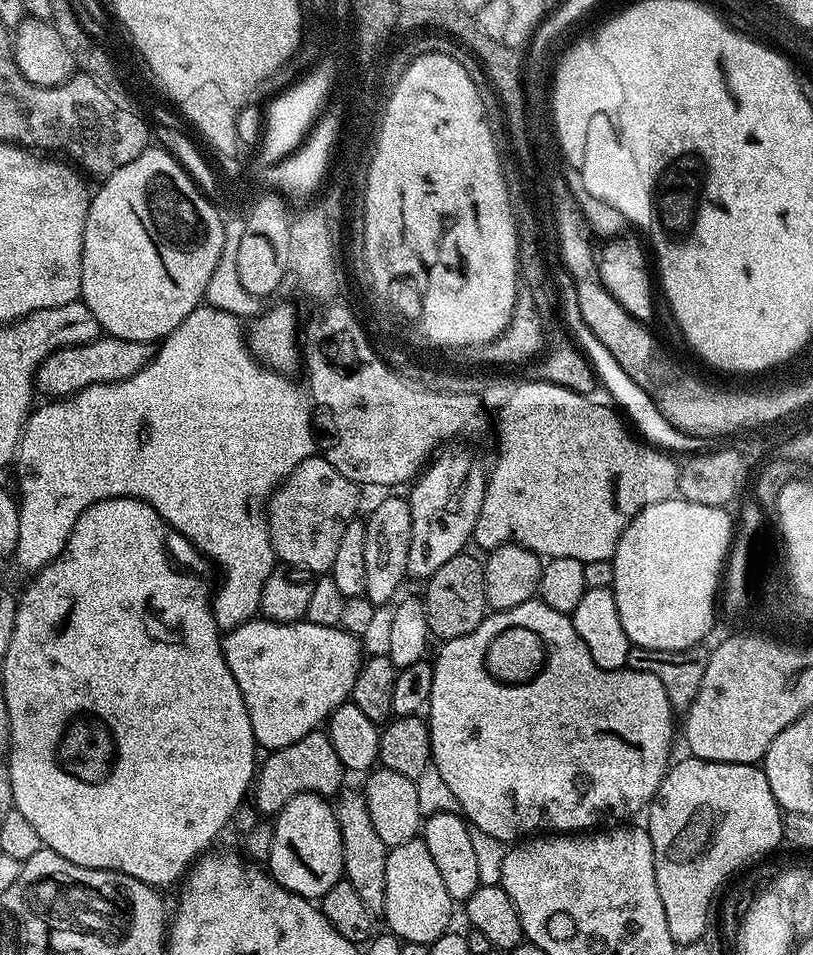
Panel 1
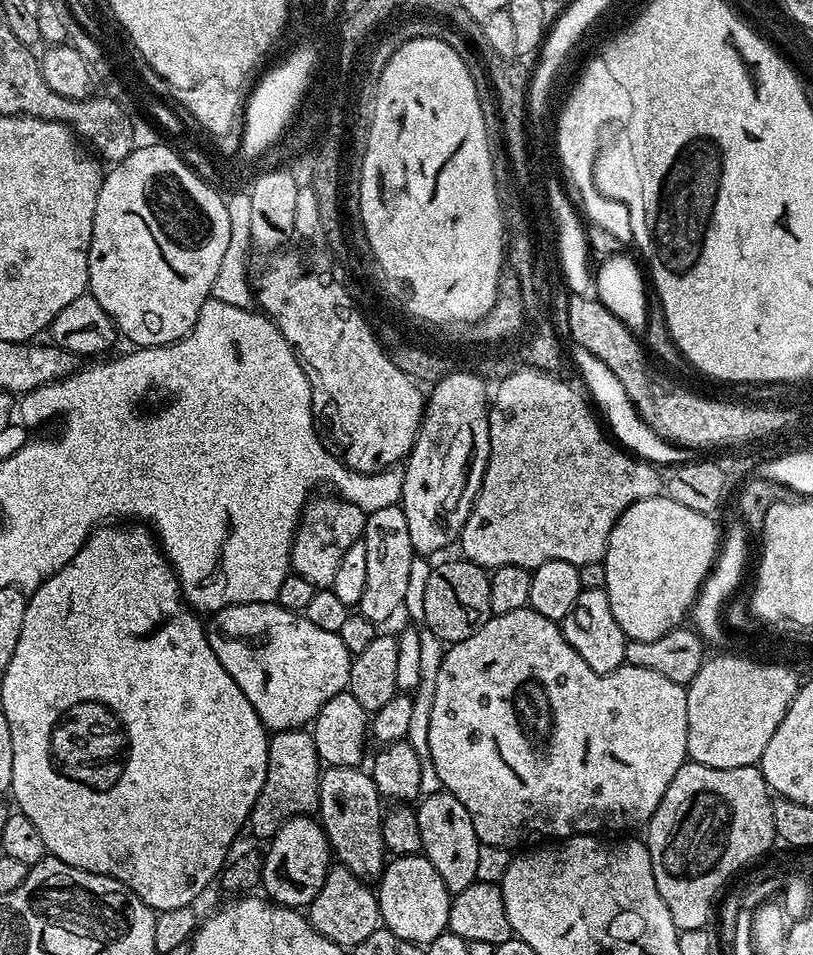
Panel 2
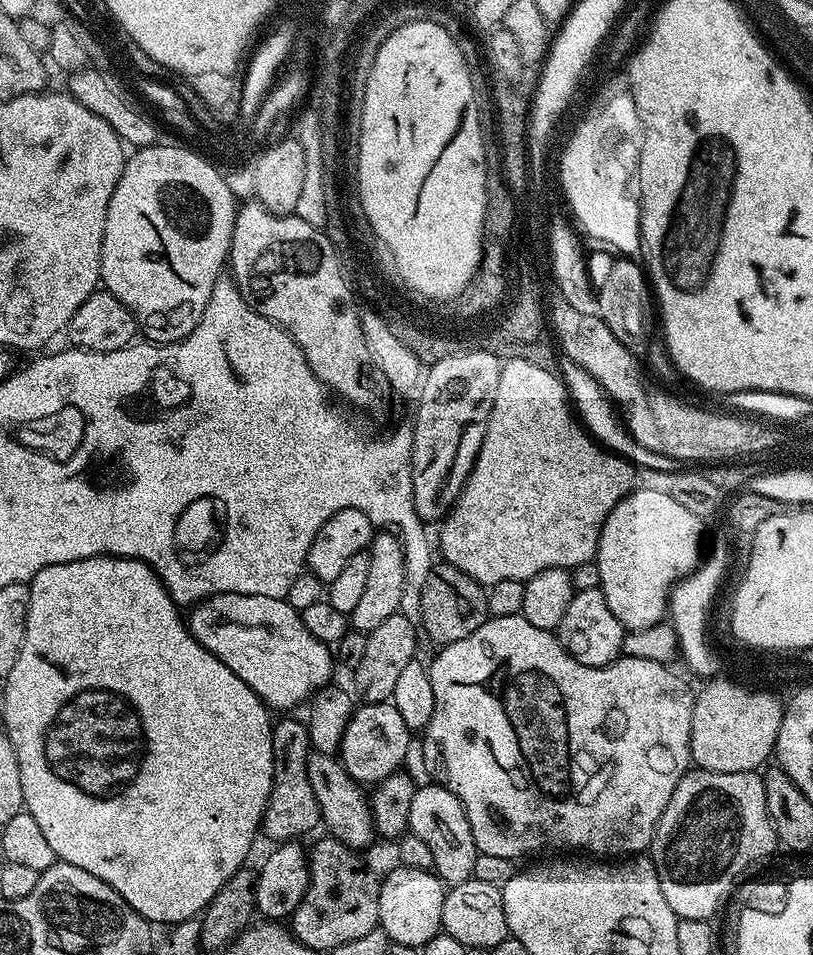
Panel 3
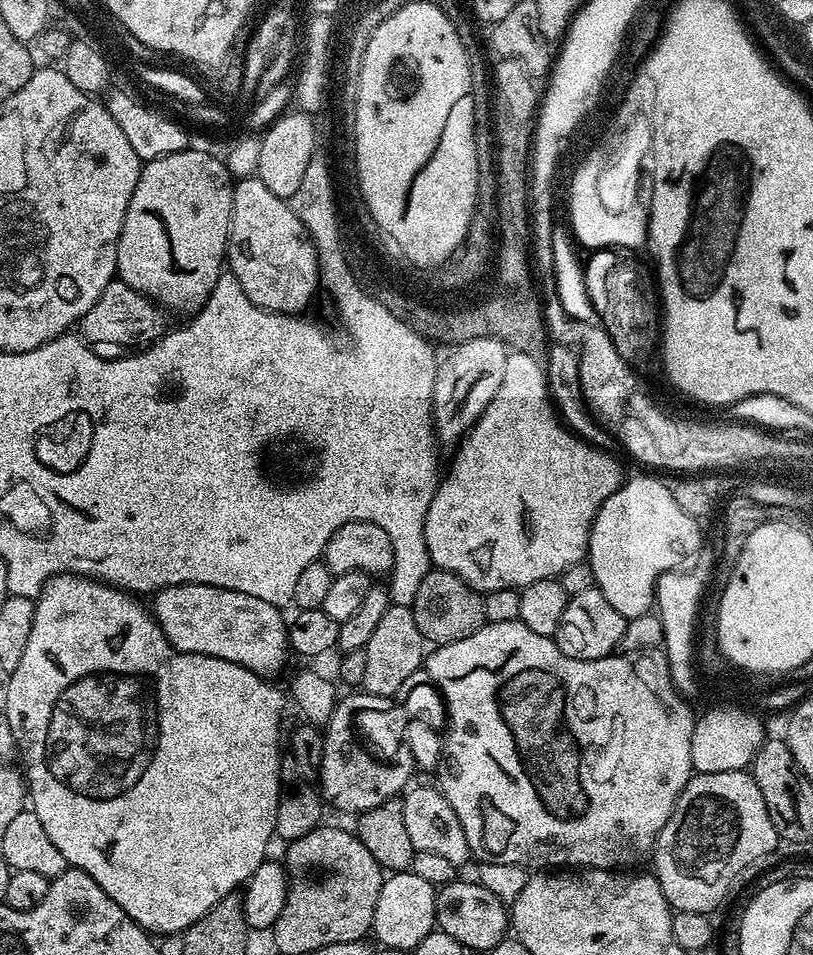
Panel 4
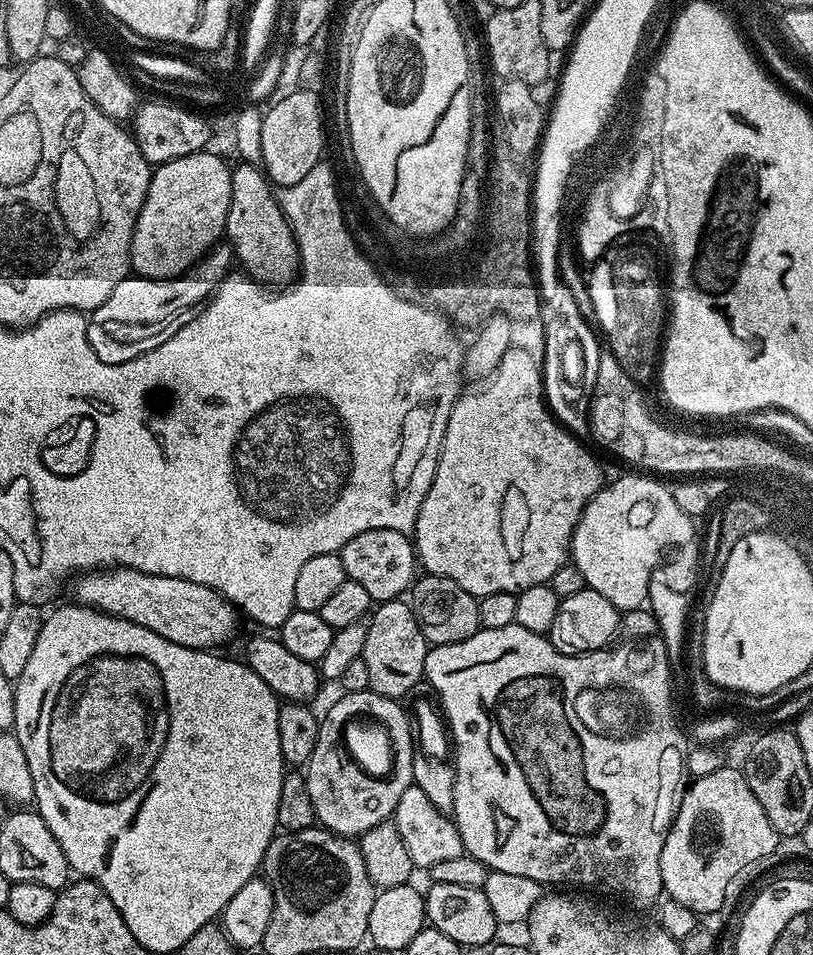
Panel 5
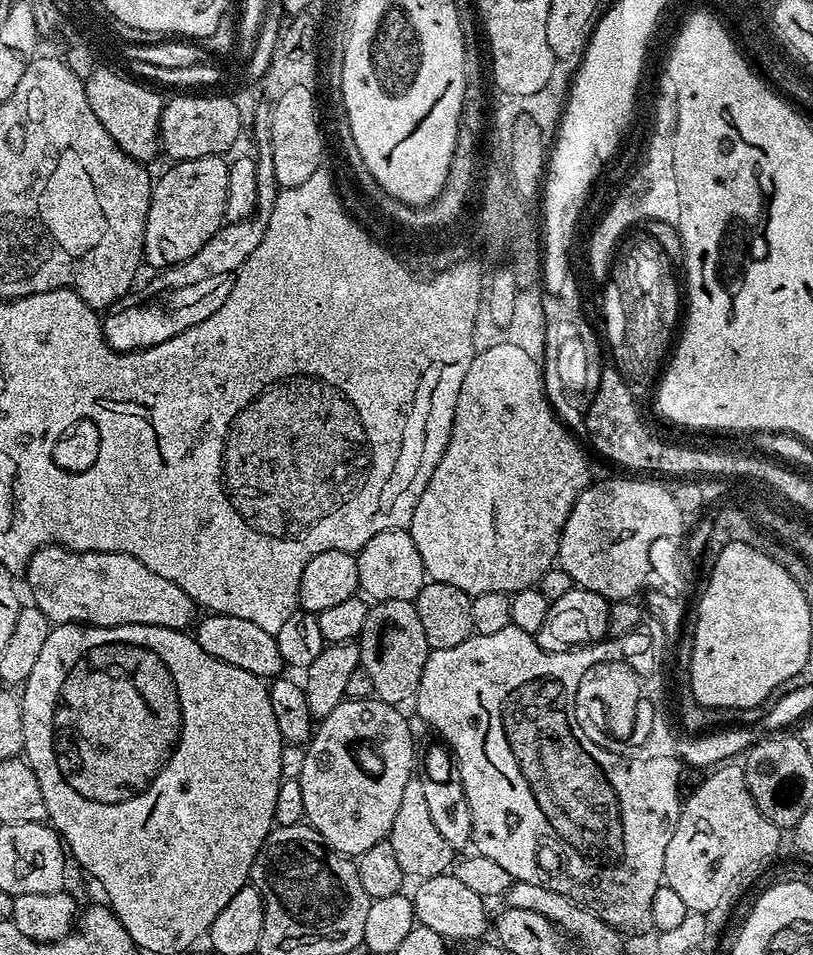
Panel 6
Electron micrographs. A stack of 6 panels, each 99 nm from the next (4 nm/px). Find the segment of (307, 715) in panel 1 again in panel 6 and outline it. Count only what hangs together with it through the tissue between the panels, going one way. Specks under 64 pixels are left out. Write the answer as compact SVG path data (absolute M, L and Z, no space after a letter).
M45 546L38 549L28 560L26 577L28 588L32 591L31 603L36 605L52 625L87 624L94 628L113 628L127 624L149 624L150 626L170 626L171 628L193 627L198 616L198 606L170 578L146 570L138 558L121 552L73 552L59 546Z

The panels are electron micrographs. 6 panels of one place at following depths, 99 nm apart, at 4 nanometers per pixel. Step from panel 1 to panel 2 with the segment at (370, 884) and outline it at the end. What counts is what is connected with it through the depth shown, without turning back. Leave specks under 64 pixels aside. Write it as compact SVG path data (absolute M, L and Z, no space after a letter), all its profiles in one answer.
M325 767L320 773L318 823L328 835L328 844L339 867L350 870L365 882L379 881L384 874L386 849L382 838L382 797L371 775L363 767Z

